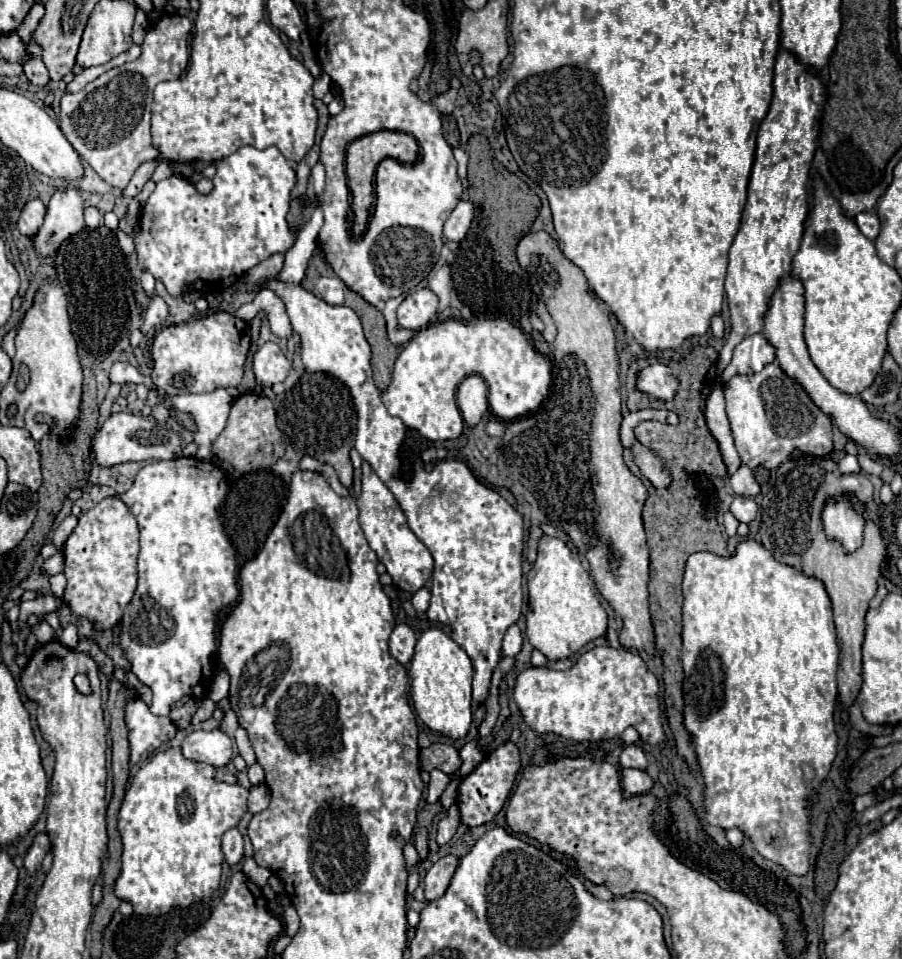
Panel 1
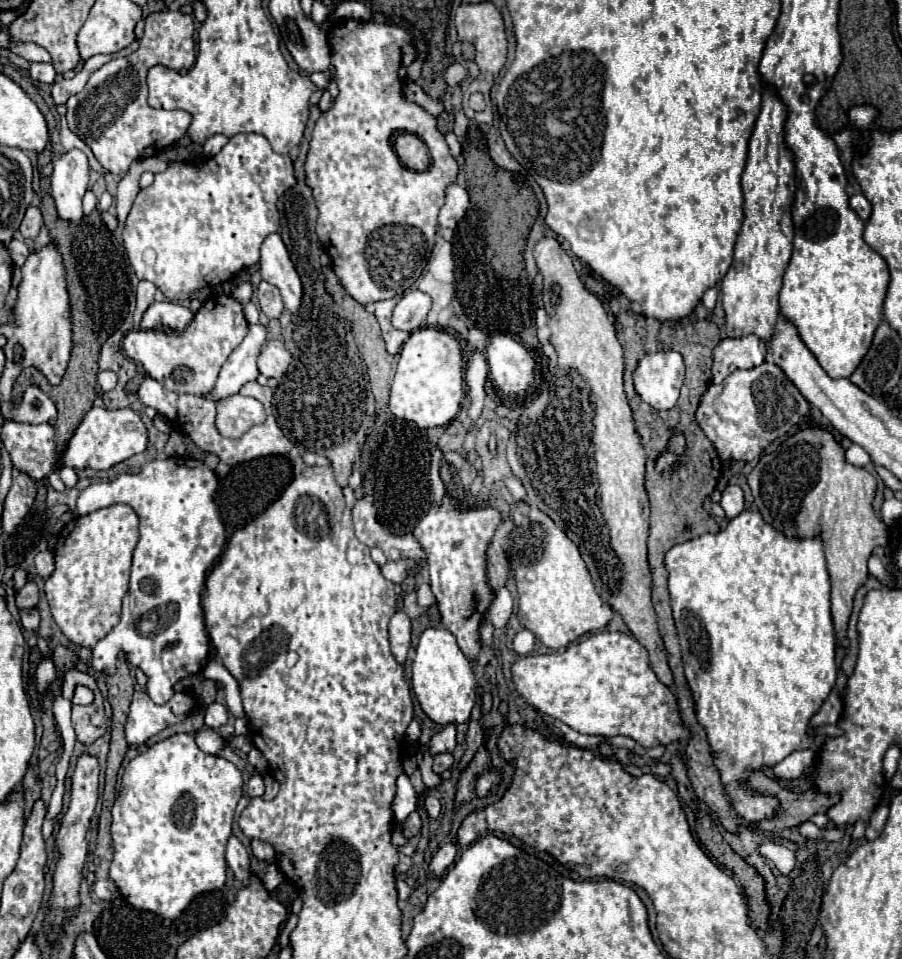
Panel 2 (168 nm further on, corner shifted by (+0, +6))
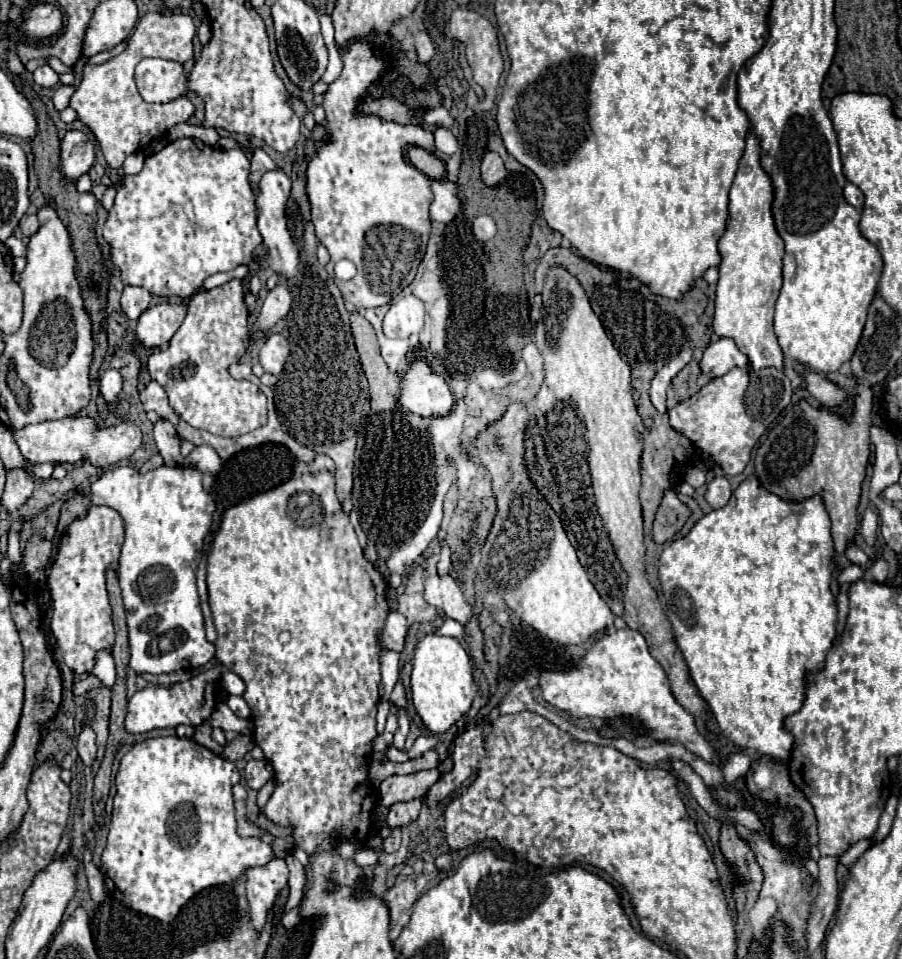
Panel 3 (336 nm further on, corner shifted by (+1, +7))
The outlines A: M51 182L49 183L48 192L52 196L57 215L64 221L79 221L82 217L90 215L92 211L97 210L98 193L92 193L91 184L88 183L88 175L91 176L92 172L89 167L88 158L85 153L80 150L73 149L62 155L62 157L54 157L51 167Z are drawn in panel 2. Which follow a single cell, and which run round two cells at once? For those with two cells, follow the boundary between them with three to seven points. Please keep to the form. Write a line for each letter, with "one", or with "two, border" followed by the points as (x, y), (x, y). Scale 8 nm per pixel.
A: two, border (90, 187), (85, 191), (82, 198), (82, 212), (84, 216)

